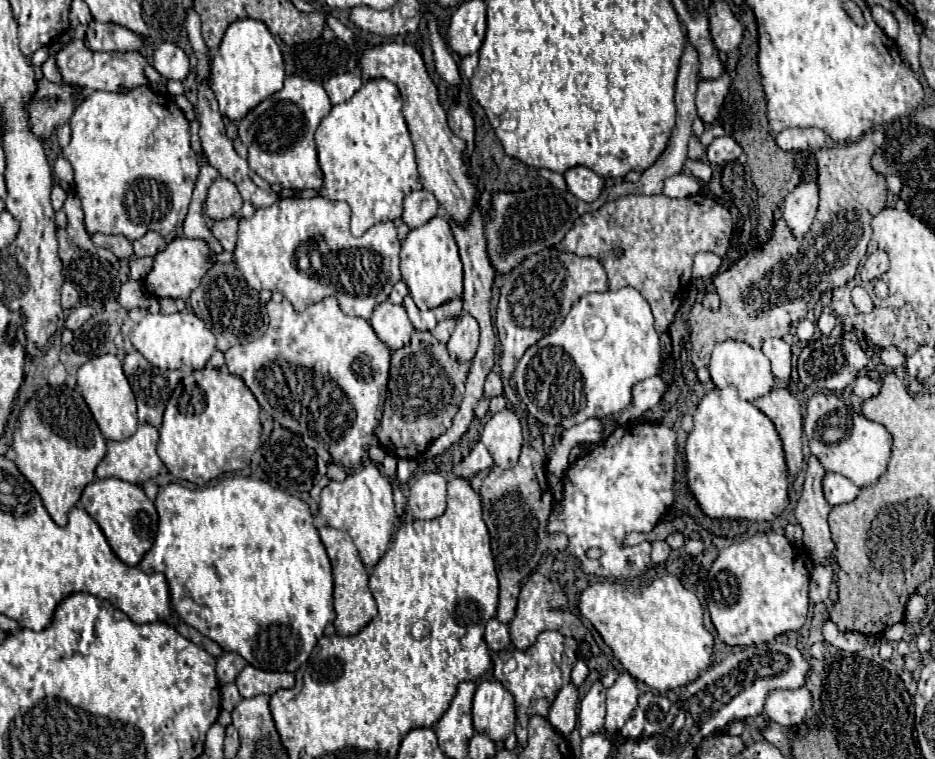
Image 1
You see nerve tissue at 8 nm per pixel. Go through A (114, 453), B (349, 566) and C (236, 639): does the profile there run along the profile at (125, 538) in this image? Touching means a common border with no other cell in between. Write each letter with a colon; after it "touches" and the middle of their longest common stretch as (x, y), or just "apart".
A: touches (119, 480)
B: apart
C: touches (155, 533)

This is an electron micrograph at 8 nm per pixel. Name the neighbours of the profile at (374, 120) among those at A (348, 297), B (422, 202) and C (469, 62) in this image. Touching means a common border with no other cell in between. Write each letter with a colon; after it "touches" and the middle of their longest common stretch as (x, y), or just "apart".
A: touches (350, 215)
B: touches (403, 199)
C: apart

